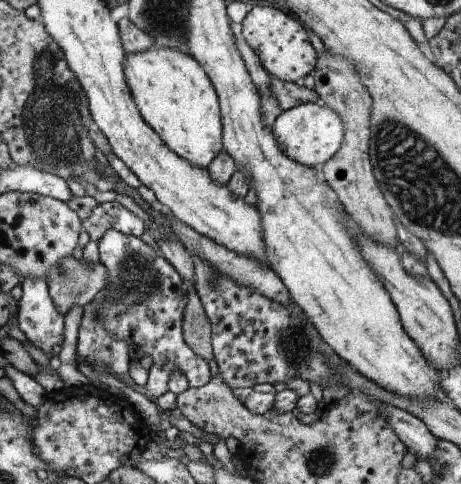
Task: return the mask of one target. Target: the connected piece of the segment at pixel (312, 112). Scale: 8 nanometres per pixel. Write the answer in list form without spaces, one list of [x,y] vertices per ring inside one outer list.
[[[322,100],[316,103],[299,104],[297,107],[282,111],[271,126],[273,135],[287,157],[298,164],[314,167],[324,164],[337,154],[343,139],[341,117],[326,107]]]

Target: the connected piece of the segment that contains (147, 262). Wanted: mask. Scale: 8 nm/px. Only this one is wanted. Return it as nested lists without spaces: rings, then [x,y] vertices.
[[[114,229],[106,231],[104,238],[98,241],[98,248],[99,262],[108,270],[108,283],[102,289],[105,295],[94,298],[96,317],[113,337],[124,341],[130,350],[140,348],[142,354],[152,358],[149,377],[144,386],[146,389],[144,395],[155,402],[156,398],[168,390],[170,377],[176,370],[183,372],[189,380],[190,387],[201,387],[209,383],[211,375],[208,361],[199,357],[182,338],[182,314],[189,296],[186,296],[186,290],[182,288],[181,273],[160,254],[160,250],[147,246],[140,237],[130,236]]]

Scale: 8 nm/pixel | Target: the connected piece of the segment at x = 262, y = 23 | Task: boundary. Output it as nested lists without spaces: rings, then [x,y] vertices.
[[[258,4],[252,7],[241,26],[243,37],[272,78],[296,83],[312,74],[310,70],[316,64],[316,52],[298,18],[272,6]]]

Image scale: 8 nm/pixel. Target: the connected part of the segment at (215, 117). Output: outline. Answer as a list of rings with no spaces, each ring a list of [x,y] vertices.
[[[154,43],[148,50],[130,53],[125,58],[125,79],[129,85],[138,112],[162,137],[162,140],[178,156],[199,167],[208,168],[217,154],[223,149],[223,126],[221,121],[220,98],[216,87],[205,68],[190,54],[180,49],[163,47]]]

